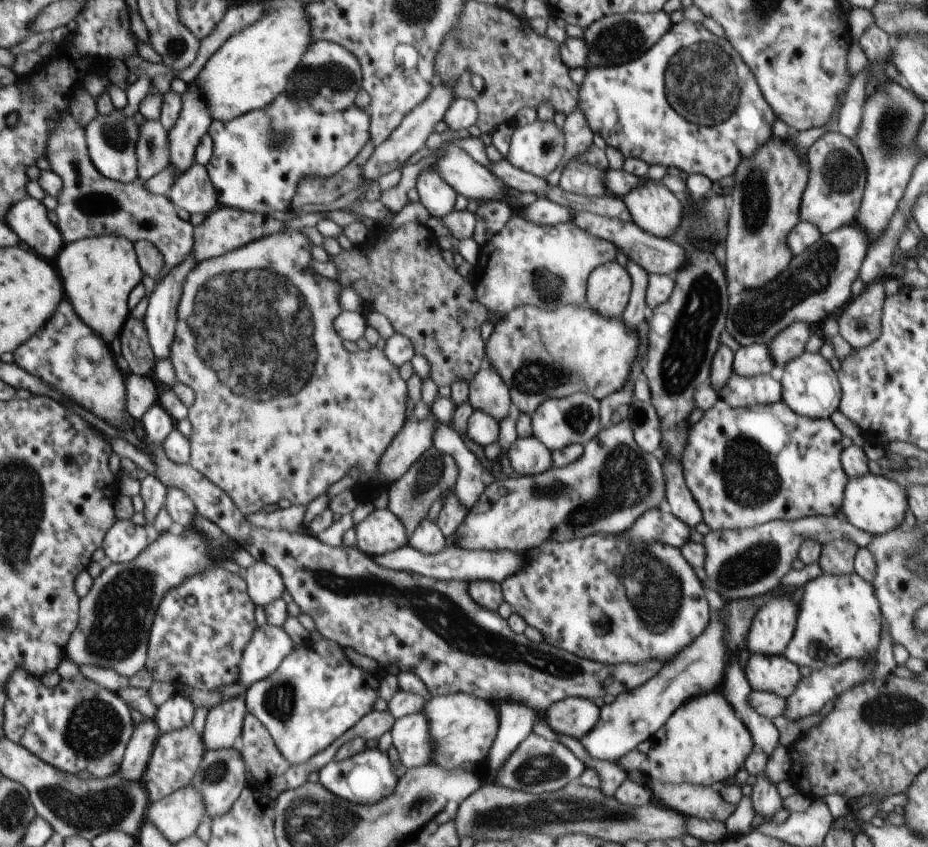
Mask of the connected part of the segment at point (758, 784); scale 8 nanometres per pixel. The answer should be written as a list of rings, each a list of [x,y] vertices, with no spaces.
[[[764,772],[751,778],[751,800],[755,814],[760,814],[764,819],[770,819],[780,808],[782,799],[776,790],[776,785],[770,782]]]

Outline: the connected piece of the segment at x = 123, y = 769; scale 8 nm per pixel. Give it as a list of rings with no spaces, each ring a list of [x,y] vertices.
[[[145,717],[140,720],[140,724],[134,723],[134,734],[129,740],[118,770],[124,780],[141,781],[160,734],[156,720]]]

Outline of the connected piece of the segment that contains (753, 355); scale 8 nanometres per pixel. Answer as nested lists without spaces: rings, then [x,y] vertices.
[[[750,344],[734,353],[732,370],[741,376],[757,376],[772,372],[775,363],[769,345]]]

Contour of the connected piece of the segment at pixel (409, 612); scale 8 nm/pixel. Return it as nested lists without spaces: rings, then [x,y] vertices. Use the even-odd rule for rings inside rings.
[[[146,437],[139,440],[144,444],[143,452],[156,465],[155,475],[162,484],[166,488],[180,488],[194,502],[198,514],[216,524],[232,543],[257,561],[264,561],[276,568],[300,612],[313,618],[316,630],[324,638],[337,642],[344,649],[351,648],[358,654],[373,658],[379,666],[386,669],[395,664],[400,672],[412,671],[424,682],[432,697],[462,692],[474,694],[494,704],[520,702],[536,710],[541,717],[553,703],[566,697],[614,698],[626,690],[634,690],[634,686],[644,684],[650,676],[658,674],[662,666],[660,662],[644,662],[636,666],[626,663],[598,666],[598,662],[588,662],[588,659],[574,656],[547,641],[538,644],[530,641],[524,633],[516,634],[508,626],[507,619],[503,619],[497,610],[482,608],[474,602],[468,592],[468,582],[464,580],[444,581],[418,573],[395,571],[381,567],[374,562],[373,557],[364,554],[358,547],[332,547],[322,543],[315,535],[306,536],[298,532],[252,526],[232,499],[189,463],[170,462],[168,456],[164,456],[162,443],[150,442]]]

